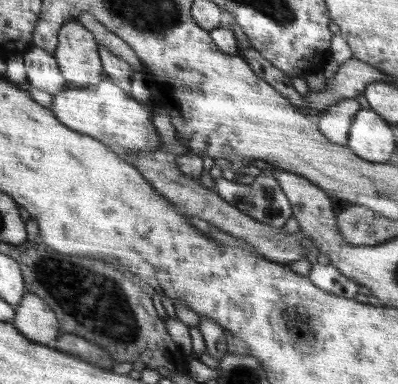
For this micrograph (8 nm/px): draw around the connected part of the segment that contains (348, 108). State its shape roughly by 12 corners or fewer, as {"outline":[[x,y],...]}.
{"outline":[[339,100],[318,115],[319,131],[345,146],[351,122],[361,106]]}

